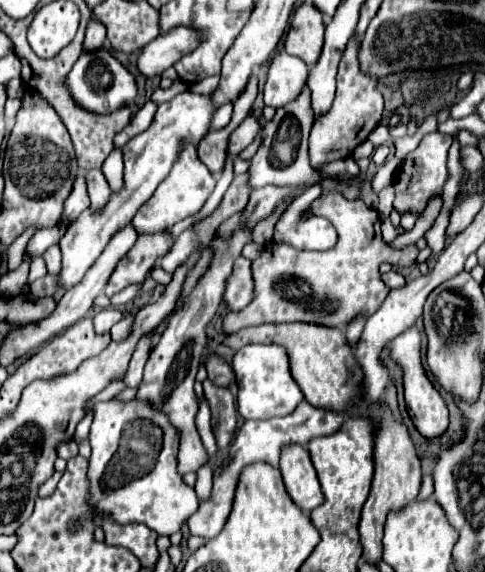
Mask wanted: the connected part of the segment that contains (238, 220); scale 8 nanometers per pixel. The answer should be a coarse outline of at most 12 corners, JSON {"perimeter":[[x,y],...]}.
{"perimeter":[[309,186],[253,190],[215,230],[209,268],[165,320],[137,396],[183,434],[179,474],[211,462],[193,384],[207,324],[253,226]]}

